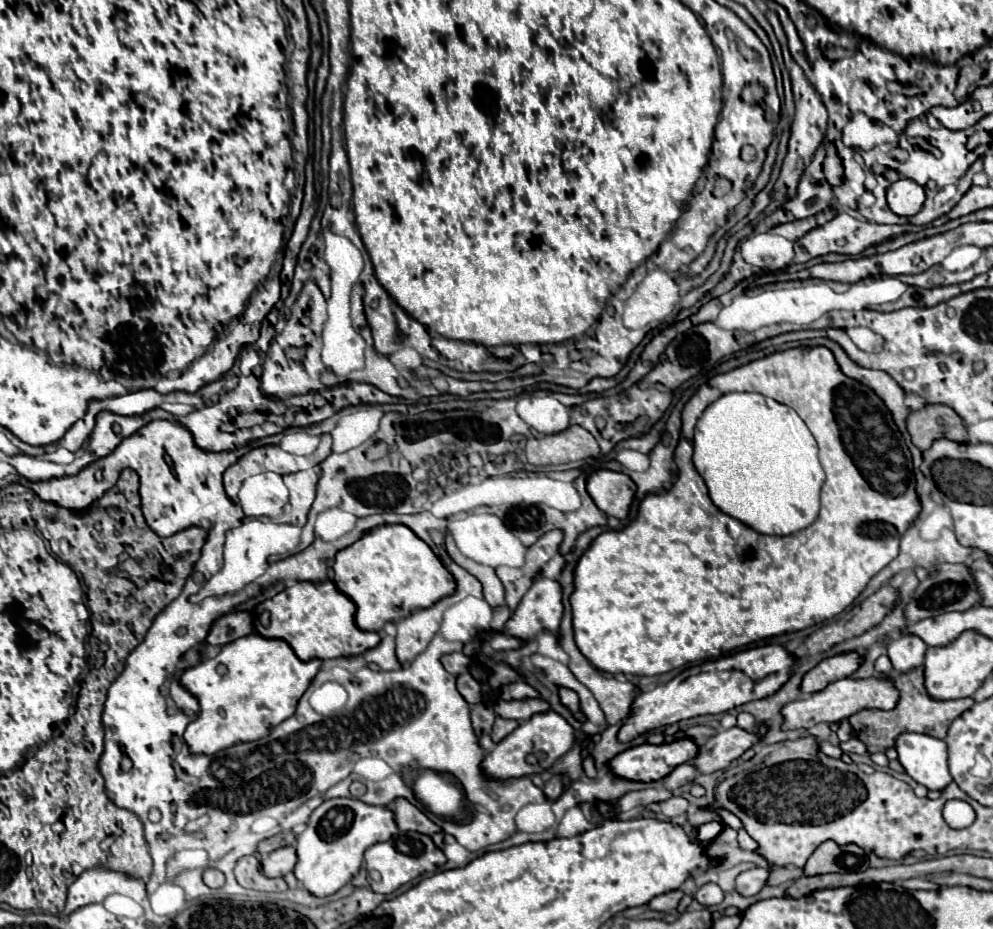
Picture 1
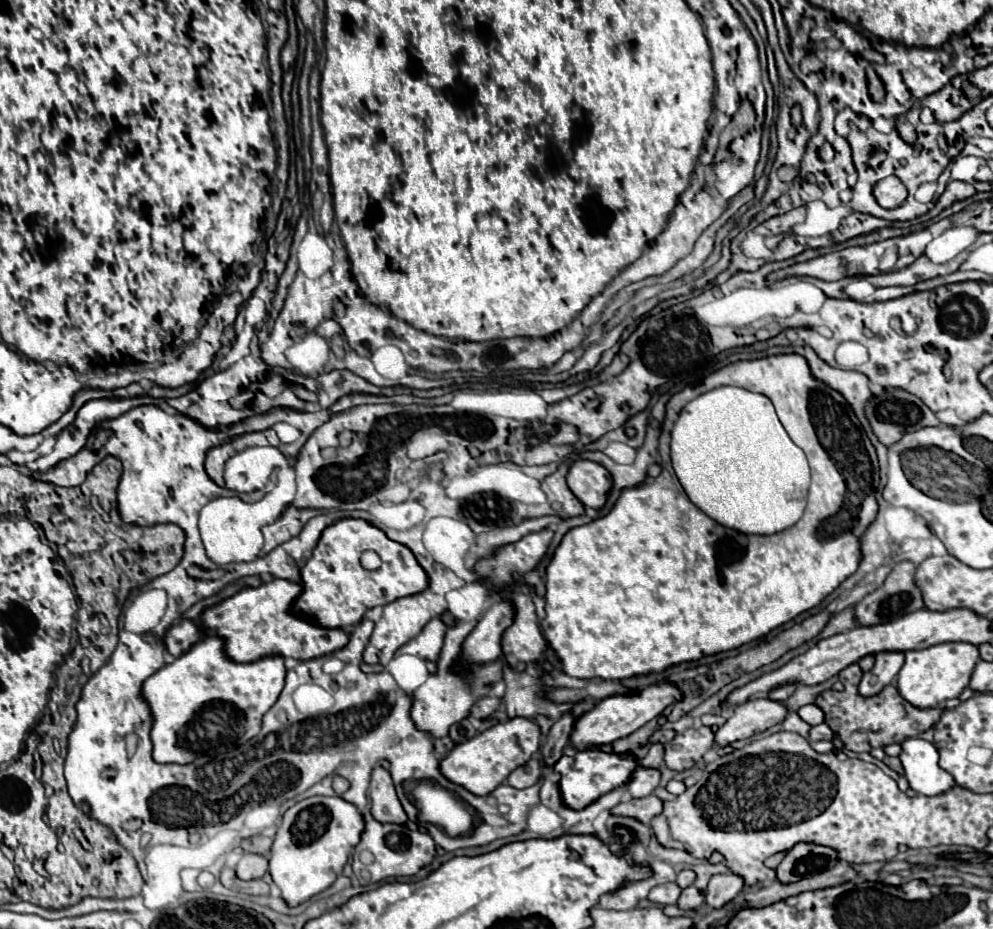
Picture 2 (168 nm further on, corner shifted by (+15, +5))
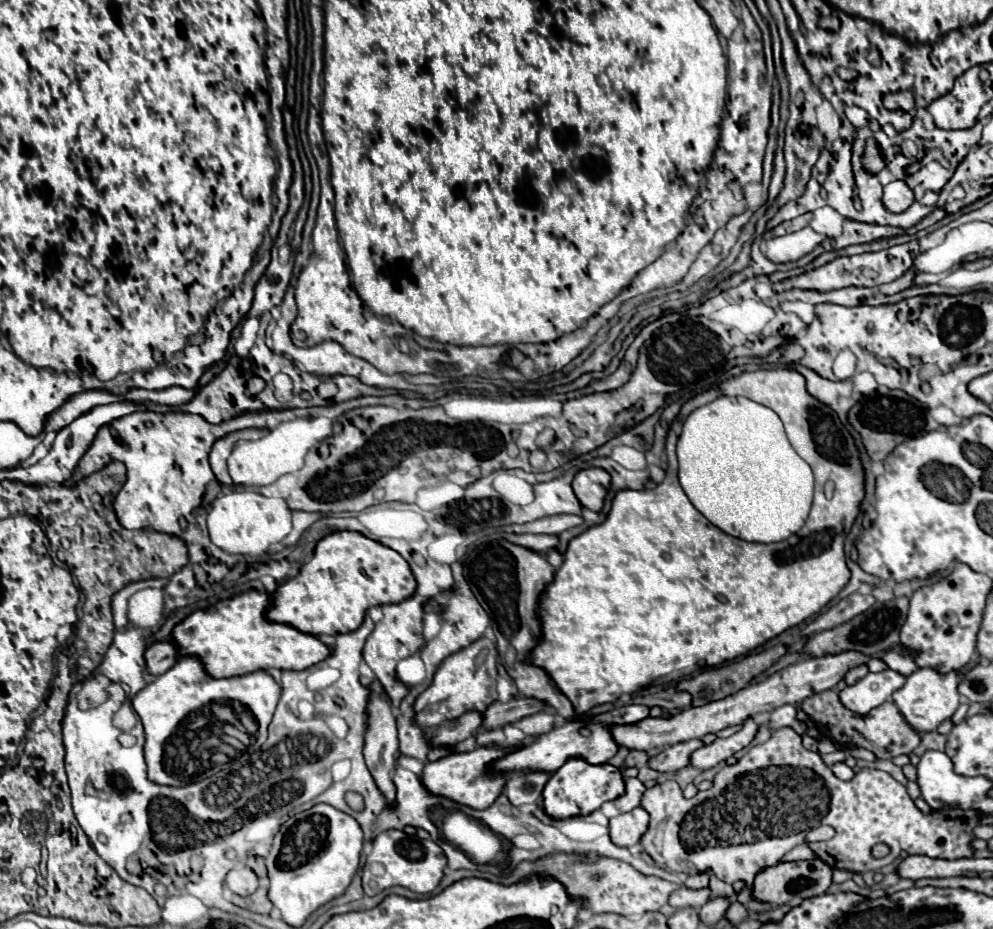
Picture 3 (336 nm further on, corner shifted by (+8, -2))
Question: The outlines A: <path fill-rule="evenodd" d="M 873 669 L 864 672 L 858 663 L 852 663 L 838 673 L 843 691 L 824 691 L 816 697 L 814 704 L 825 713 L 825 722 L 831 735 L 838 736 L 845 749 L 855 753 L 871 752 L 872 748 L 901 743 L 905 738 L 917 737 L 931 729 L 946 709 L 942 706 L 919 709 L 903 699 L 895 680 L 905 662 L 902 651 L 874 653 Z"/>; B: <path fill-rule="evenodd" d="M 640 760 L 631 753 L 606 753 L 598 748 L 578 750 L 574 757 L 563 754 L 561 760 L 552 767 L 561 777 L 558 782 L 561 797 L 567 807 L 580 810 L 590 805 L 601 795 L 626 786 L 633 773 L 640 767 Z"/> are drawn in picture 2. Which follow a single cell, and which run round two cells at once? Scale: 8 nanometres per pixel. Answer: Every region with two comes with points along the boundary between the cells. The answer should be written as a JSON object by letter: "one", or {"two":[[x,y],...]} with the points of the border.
{"A":{"two":[[864,672],[858,682],[858,691],[865,696],[878,692],[889,683],[893,684]]},"B":"one"}

